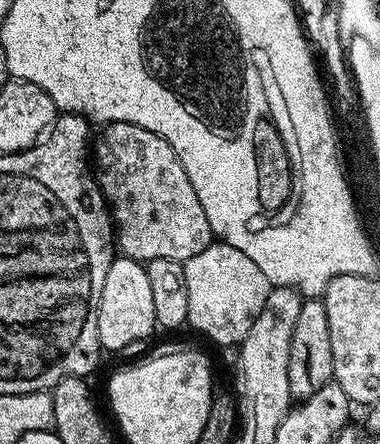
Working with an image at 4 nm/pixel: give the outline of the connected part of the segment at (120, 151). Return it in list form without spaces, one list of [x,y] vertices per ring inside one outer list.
[[[134,123],[108,124],[101,132],[102,136],[92,148],[94,174],[112,213],[117,247],[122,248],[121,253],[127,259],[147,262],[160,257],[183,263],[213,243],[212,227],[198,201],[198,194],[181,160],[164,138]]]

